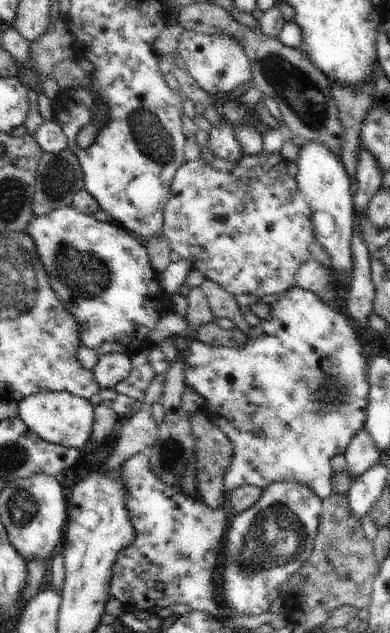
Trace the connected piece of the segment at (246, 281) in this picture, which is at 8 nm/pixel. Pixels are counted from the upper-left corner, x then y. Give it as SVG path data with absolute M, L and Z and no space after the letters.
M262 150L256 156L244 157L237 163L232 171L224 173L210 165L203 164L200 159L195 161L185 160L184 164L175 172L171 184L170 196L164 207L162 233L168 239L172 251L177 252L181 258L190 259L193 268L200 270L206 279L220 284L230 294L255 294L260 298L266 296L266 294L283 294L284 291L288 292L290 288L294 288L296 274L300 266L310 258L309 246L310 243L315 242L311 208L308 206L307 200L304 200L304 196L298 188L297 180L288 174L287 160L280 155L280 152L267 154Z

